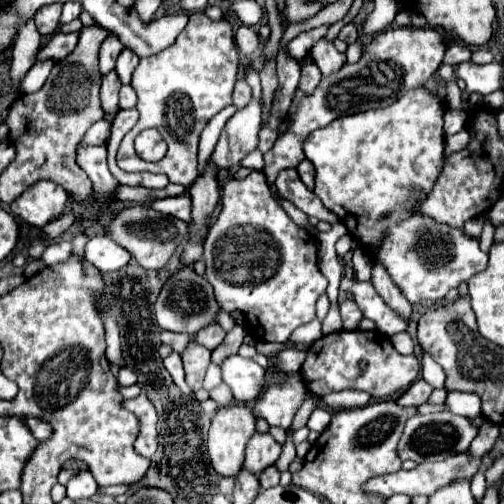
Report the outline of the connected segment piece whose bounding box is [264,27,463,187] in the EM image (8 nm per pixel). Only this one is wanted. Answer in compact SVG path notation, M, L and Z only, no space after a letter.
M394 27L374 35L372 41L364 45L360 61L346 63L342 69L338 69L338 73L332 73L330 77L322 77L318 89L314 89L312 95L306 95L300 89L296 89L292 97L292 105L288 109L288 119L290 119L288 129L280 133L274 147L264 153L264 175L268 185L272 187L272 177L276 177L282 169L294 169L306 157L302 151L302 143L314 129L324 127L330 121L350 113L392 105L406 91L414 87L424 87L428 79L438 71L438 65L440 65L439 76L446 83L445 101L448 108L451 110L463 108L462 91L457 85L454 68L442 63L444 53L446 53L446 43L442 33L438 33L436 29Z

